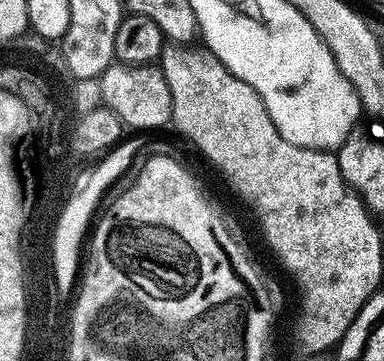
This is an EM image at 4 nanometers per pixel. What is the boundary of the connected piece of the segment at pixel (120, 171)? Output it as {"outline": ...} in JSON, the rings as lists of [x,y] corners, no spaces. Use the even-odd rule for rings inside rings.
{"outline":[[[129,138],[111,147],[109,154],[113,159],[113,164],[101,166],[100,170],[96,170],[95,174],[90,175],[88,180],[81,184],[80,192],[74,194],[70,206],[67,206],[67,211],[62,216],[62,221],[59,221],[58,242],[55,242],[55,261],[58,266],[59,286],[62,287],[64,292],[72,292],[76,289],[77,275],[81,270],[81,250],[79,254],[79,245],[82,242],[84,245],[85,239],[88,237],[89,227],[96,217],[95,209],[98,208],[99,201],[103,198],[103,193],[110,186],[114,187],[118,183],[120,176],[128,173],[136,165],[135,157],[139,154],[139,142],[135,138]]]}

